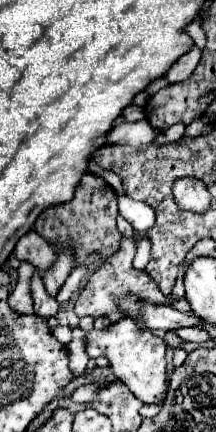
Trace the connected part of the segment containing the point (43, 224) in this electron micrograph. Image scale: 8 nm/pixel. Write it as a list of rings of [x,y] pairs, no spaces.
[[[87,174],[85,180],[81,180],[81,184],[77,186],[75,198],[71,202],[53,206],[37,218],[35,232],[41,234],[55,250],[61,250],[67,246],[77,250],[75,252],[77,266],[85,266],[89,254],[93,254],[93,252],[97,252],[101,258],[109,258],[119,250],[119,242],[123,236],[115,224],[117,216],[119,216],[117,196],[115,196],[113,188],[103,178],[99,178],[95,174]]]

